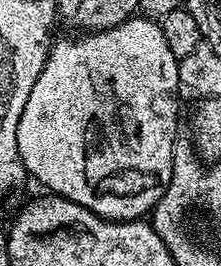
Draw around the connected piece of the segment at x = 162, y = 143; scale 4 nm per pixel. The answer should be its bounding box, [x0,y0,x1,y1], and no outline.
[17,17,181,220]

